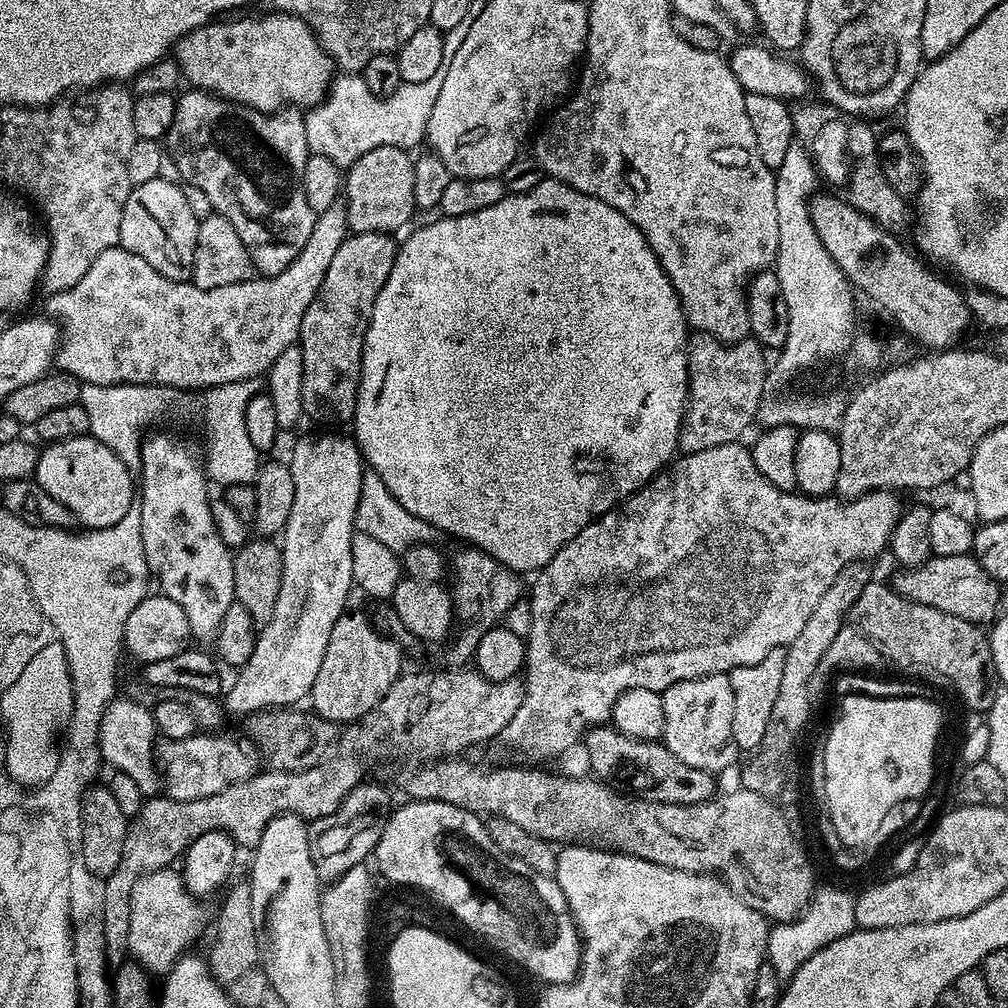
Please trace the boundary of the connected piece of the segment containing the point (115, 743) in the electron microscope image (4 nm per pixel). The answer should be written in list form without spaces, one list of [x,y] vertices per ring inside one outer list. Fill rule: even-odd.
[[[117,698],[108,705],[102,716],[100,727],[100,759],[119,775],[128,776],[138,786],[141,797],[151,798],[161,791],[160,770],[156,766],[156,745],[158,733],[149,705],[136,700]]]

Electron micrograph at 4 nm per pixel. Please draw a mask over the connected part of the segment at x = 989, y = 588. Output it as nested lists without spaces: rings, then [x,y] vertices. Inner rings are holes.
[[[971,554],[967,556],[933,555],[925,564],[900,570],[897,573],[897,576],[890,580],[890,584],[899,596],[904,596],[907,600],[913,600],[919,604],[934,606],[942,610],[942,614],[954,614],[966,622],[984,626],[995,621],[1001,611],[1001,585],[994,578],[990,578],[986,570],[982,570],[976,557]]]

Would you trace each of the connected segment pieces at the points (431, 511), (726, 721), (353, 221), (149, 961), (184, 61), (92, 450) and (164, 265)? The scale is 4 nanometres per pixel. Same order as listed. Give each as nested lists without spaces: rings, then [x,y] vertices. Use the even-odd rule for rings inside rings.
[[[542,178],[538,186],[534,186],[525,192],[513,192],[506,194],[494,206],[486,206],[486,210],[474,210],[474,214],[462,214],[461,216],[441,215],[440,220],[433,224],[424,224],[417,232],[409,231],[402,243],[396,249],[394,266],[390,270],[390,278],[386,278],[386,286],[378,290],[378,298],[374,302],[374,310],[370,318],[370,326],[366,330],[364,349],[362,350],[362,370],[360,371],[360,385],[358,386],[358,398],[356,399],[356,434],[354,441],[360,449],[363,463],[371,471],[382,478],[386,488],[397,499],[397,502],[406,508],[414,516],[436,528],[445,537],[457,536],[469,545],[481,548],[486,554],[490,554],[499,564],[505,564],[517,574],[535,573],[545,568],[552,561],[554,554],[562,550],[566,542],[570,542],[592,520],[598,520],[608,513],[611,508],[628,499],[632,493],[643,488],[672,463],[680,446],[680,428],[684,425],[684,408],[688,405],[688,338],[690,329],[688,319],[680,305],[678,294],[670,282],[670,278],[662,270],[654,250],[646,242],[646,238],[614,206],[606,206],[598,198],[590,198],[590,194],[582,194],[574,190],[568,184],[560,180]]]
[[[719,672],[690,678],[686,682],[674,682],[674,686],[670,686],[662,694],[662,714],[666,714],[662,743],[668,747],[670,754],[686,762],[686,766],[721,774],[735,762],[738,749],[734,742],[734,690],[730,690],[730,678],[727,674]]]
[[[378,146],[346,169],[342,180],[343,209],[352,232],[387,232],[396,234],[399,228],[407,229],[412,215],[418,212],[414,202],[414,160],[409,149],[398,146]]]
[[[169,866],[167,868],[155,868],[153,872],[147,872],[142,878],[138,878],[138,882],[134,882],[132,893],[130,894],[130,942],[128,943],[128,956],[131,957],[135,963],[139,964],[141,968],[146,969],[149,974],[167,974],[176,963],[180,961],[180,957],[189,951],[188,948],[200,936],[200,931],[204,928],[204,920],[200,917],[200,912],[196,909],[197,901],[186,891],[184,887],[184,878],[179,871],[175,872],[175,867]]]
[[[271,10],[263,13],[265,16],[248,16],[245,20],[232,20],[236,18],[224,18],[219,22],[209,22],[203,24],[198,30],[194,30],[190,34],[186,34],[176,44],[174,49],[174,58],[180,63],[180,75],[185,81],[188,80],[193,89],[210,92],[214,96],[220,97],[221,100],[227,100],[234,104],[245,104],[247,108],[253,108],[259,112],[278,112],[281,108],[299,108],[307,110],[315,108],[325,96],[328,95],[328,89],[332,87],[334,79],[334,65],[328,53],[324,51],[324,47],[320,45],[320,40],[312,32],[312,27],[306,21],[297,16],[291,16],[285,12],[273,12]]]
[[[90,434],[70,438],[66,442],[48,444],[45,449],[40,452],[34,479],[42,486],[42,490],[50,494],[50,498],[58,498],[58,502],[62,502],[66,510],[73,512],[85,529],[114,526],[114,522],[122,522],[122,518],[126,518],[126,514],[134,506],[134,476],[128,465],[122,462],[122,458],[114,454],[114,450],[110,450]]]
[[[159,178],[133,187],[126,198],[126,210],[122,210],[119,247],[150,262],[150,266],[154,266],[154,270],[158,270],[158,274],[167,280],[188,282],[192,278],[200,221],[194,210],[190,210],[190,202],[186,202],[183,187],[176,184]]]

